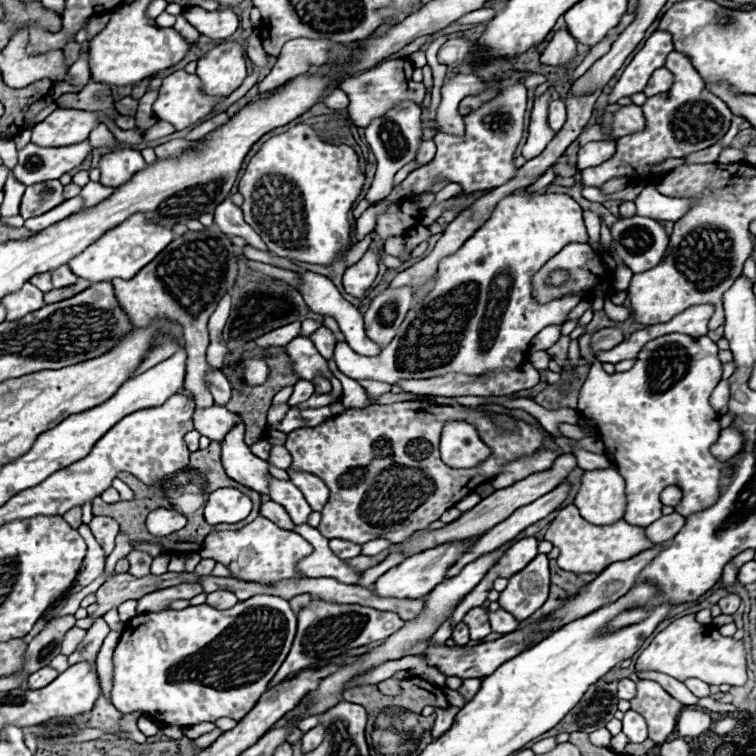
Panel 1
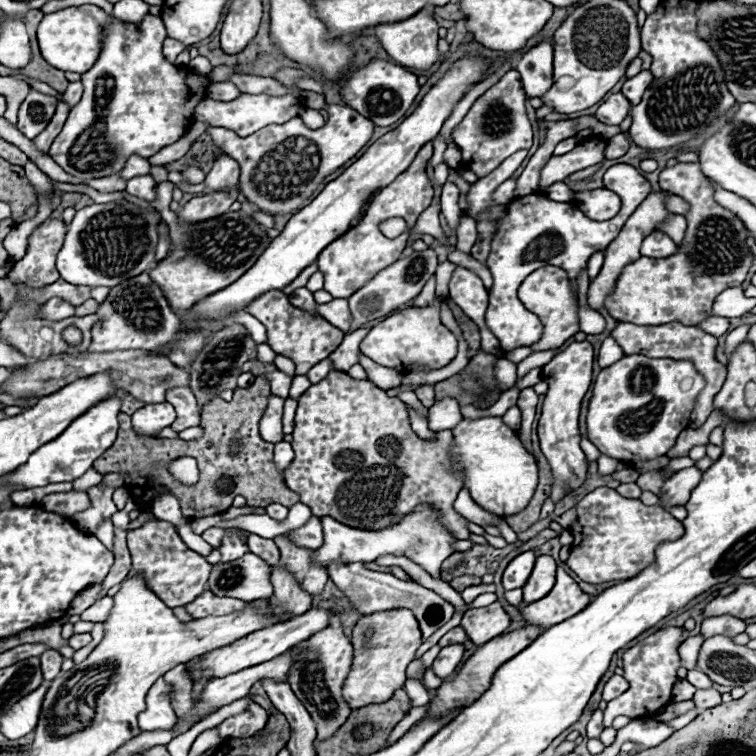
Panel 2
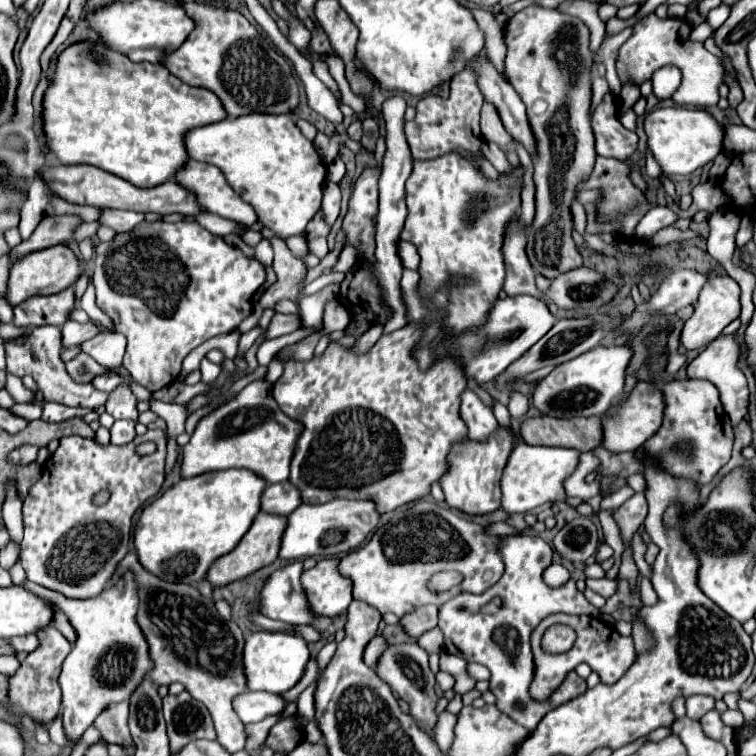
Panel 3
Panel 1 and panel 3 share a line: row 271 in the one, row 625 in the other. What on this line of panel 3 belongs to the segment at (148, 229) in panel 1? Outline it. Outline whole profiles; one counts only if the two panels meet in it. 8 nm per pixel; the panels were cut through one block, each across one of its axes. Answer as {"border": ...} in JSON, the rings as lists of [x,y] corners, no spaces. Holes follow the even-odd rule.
{"border":[[[128,570],[118,578],[116,584],[110,584],[102,594],[88,600],[72,600],[34,582],[26,582],[26,588],[38,596],[50,596],[50,600],[56,600],[58,608],[64,610],[76,630],[76,644],[66,656],[58,678],[58,684],[62,688],[64,730],[68,738],[76,740],[110,704],[130,700],[134,690],[154,668],[146,636],[136,622],[140,604],[138,582],[136,576]]]}

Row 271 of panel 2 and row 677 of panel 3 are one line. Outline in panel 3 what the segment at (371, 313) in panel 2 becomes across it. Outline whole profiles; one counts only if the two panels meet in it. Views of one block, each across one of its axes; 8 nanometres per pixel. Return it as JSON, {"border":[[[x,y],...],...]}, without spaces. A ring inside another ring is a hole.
{"border":[[[390,644],[390,648],[378,660],[376,672],[390,684],[390,688],[408,702],[410,714],[416,724],[434,738],[434,728],[438,724],[438,694],[436,694],[436,674],[428,666],[428,654],[418,644]]]}

